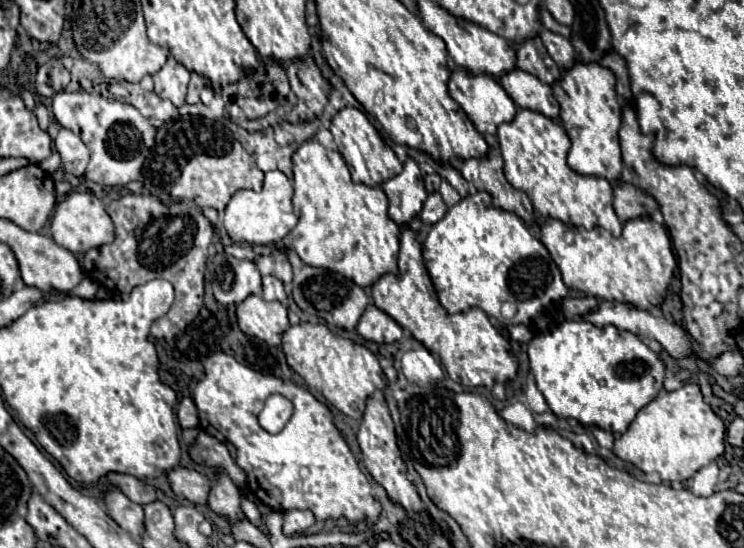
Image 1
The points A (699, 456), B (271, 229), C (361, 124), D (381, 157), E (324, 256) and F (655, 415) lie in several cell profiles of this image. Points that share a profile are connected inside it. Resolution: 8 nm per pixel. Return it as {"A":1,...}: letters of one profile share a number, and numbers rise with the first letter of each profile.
{"A":1,"B":2,"C":3,"D":3,"E":4,"F":1}

